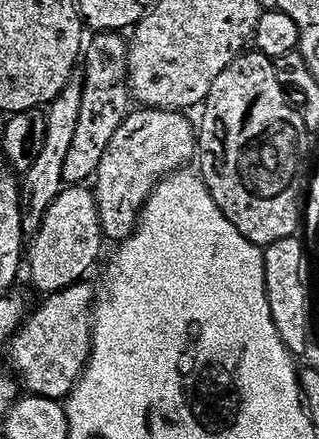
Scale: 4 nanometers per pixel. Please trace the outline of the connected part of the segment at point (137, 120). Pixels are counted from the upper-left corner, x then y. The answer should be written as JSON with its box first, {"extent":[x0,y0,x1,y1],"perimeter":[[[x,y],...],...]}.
{"extent":[96,108,196,234],"perimeter":[[[139,108],[139,113],[131,112],[118,129],[118,133],[112,139],[103,155],[103,161],[99,164],[96,174],[96,194],[99,203],[99,211],[102,213],[102,228],[107,234],[114,233],[118,229],[118,216],[133,218],[141,210],[145,200],[154,192],[154,186],[163,177],[181,170],[185,161],[194,157],[194,145],[196,149],[196,129],[190,126],[189,116],[178,111],[168,109]]]}

